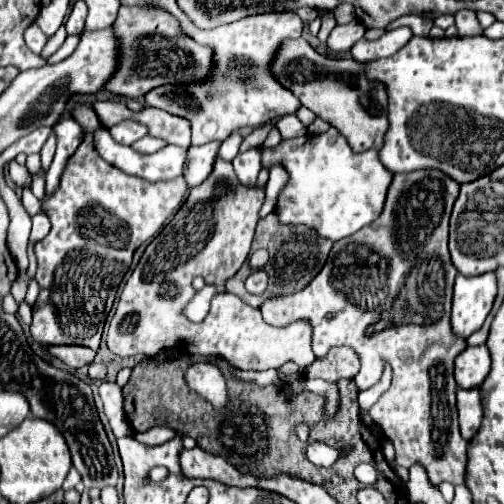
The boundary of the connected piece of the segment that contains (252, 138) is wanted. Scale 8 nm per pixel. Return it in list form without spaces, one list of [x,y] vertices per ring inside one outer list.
[[[272,122],[264,124],[264,126],[258,126],[254,132],[250,132],[250,134],[244,138],[244,142],[242,142],[242,146],[240,146],[240,152],[248,150],[248,148],[254,148],[254,146],[262,146],[264,140],[266,140],[266,136],[268,136],[268,132],[270,132],[272,128],[274,128]]]

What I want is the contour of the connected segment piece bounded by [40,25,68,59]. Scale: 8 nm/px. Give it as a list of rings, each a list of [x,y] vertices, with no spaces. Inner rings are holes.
[[[62,25],[56,31],[56,33],[48,39],[46,46],[42,50],[40,56],[44,59],[51,56],[53,53],[55,53],[60,48],[60,45],[63,44],[67,36],[68,34],[66,32],[65,26]]]

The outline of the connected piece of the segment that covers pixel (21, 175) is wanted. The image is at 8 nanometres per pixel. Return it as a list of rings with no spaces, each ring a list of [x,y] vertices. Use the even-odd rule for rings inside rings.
[[[10,160],[8,168],[10,168],[10,178],[12,178],[12,180],[14,180],[18,186],[26,186],[26,184],[30,182],[30,174],[28,174],[26,166],[18,164],[16,160]]]

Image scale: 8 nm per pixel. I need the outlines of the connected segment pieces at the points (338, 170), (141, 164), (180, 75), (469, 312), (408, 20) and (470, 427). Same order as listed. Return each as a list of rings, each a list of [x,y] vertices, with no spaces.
[[[336,128],[318,136],[304,134],[294,140],[282,140],[274,150],[262,148],[262,164],[270,168],[276,162],[286,164],[290,172],[290,180],[278,198],[278,218],[284,224],[306,224],[332,242],[358,232],[382,214],[386,192],[394,178],[380,164],[376,150],[354,152]]]
[[[100,128],[94,134],[94,146],[98,154],[116,168],[150,182],[178,178],[182,174],[182,164],[186,158],[186,148],[180,146],[166,146],[150,156],[138,154],[130,146],[114,142],[106,128]]]
[[[120,6],[118,18],[112,24],[112,28],[118,40],[118,66],[110,82],[104,84],[104,88],[114,94],[138,100],[148,90],[162,84],[196,82],[202,76],[206,76],[210,68],[212,48],[200,46],[188,36],[184,36],[178,20],[168,12]]]
[[[486,272],[482,276],[456,276],[452,298],[452,330],[468,338],[480,330],[492,310],[496,298],[496,276]]]
[[[402,16],[402,18],[394,20],[394,22],[390,22],[390,24],[386,26],[386,30],[394,30],[394,28],[398,28],[398,26],[408,26],[408,28],[412,28],[412,32],[414,32],[416,36],[428,36],[428,32],[430,32],[430,28],[432,28],[432,20],[430,20],[430,18],[422,18],[422,16]]]
[[[478,388],[458,389],[458,421],[460,432],[470,440],[482,422],[482,404]]]

